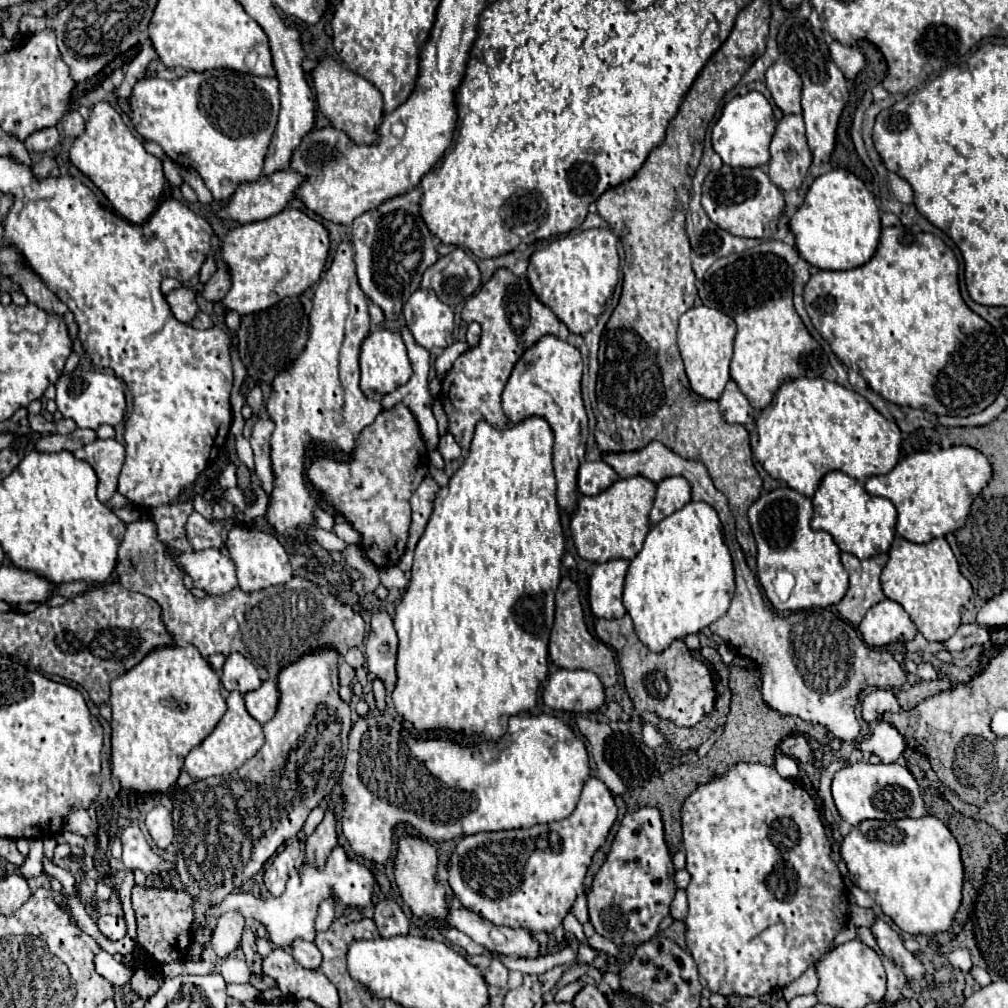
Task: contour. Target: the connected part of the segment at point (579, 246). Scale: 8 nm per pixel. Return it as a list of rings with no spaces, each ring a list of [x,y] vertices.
[[[593,227],[553,239],[545,249],[531,255],[529,283],[535,295],[567,325],[571,333],[585,335],[603,313],[619,279],[619,237],[613,229]]]

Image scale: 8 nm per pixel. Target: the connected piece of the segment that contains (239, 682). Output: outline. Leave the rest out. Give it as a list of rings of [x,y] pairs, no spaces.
[[[231,653],[223,665],[221,683],[227,691],[239,691],[241,695],[245,695],[253,689],[259,689],[263,681],[251,661],[247,661],[239,653]]]

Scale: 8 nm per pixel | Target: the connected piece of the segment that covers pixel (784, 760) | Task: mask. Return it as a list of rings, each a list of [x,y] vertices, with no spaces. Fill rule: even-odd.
[[[777,751],[775,755],[775,771],[785,777],[785,779],[795,779],[799,775],[799,769],[797,769],[797,761],[789,755],[783,755],[781,751]]]

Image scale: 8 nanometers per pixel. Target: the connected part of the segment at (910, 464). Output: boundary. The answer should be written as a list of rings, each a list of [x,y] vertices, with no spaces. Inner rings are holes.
[[[949,447],[937,453],[919,451],[905,457],[889,473],[867,479],[865,489],[871,495],[889,499],[897,509],[897,533],[911,543],[929,543],[957,531],[971,509],[973,497],[991,479],[991,465],[983,453],[973,447]]]

